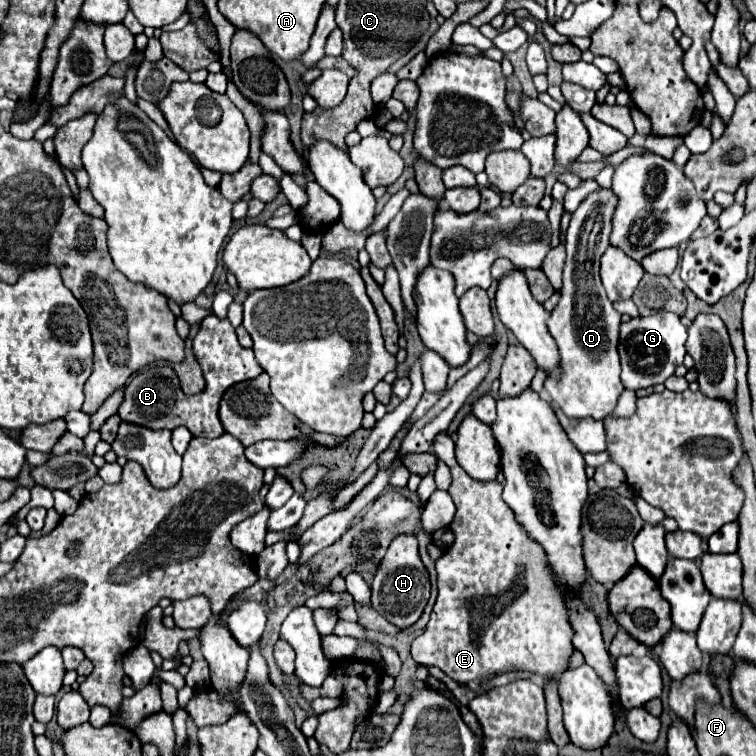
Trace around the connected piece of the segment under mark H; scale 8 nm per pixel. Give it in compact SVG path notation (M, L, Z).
M416 536L394 538L392 544L388 546L388 552L382 558L378 572L374 576L374 582L372 582L372 606L374 606L374 610L380 612L394 626L404 630L420 618L428 598L430 598L430 578L428 578L426 566L420 560Z

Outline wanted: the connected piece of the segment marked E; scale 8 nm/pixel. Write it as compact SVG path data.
M440 432L440 436L436 436L436 440L434 440L434 444L432 444L432 452L434 452L442 462L446 462L446 466L450 468L452 478L454 478L448 492L450 492L450 496L452 496L452 500L454 500L454 504L456 504L456 518L454 518L454 522L450 524L450 528L452 528L456 540L454 540L454 544L442 554L442 558L436 560L436 570L438 570L438 598L436 598L436 604L434 604L434 610L432 610L432 618L430 618L428 626L426 626L426 632L420 636L420 648L422 648L422 650L420 650L420 652L422 652L420 664L440 668L446 676L450 676L450 678L456 680L456 682L470 682L470 680L482 680L482 682L484 682L484 680L490 680L490 678L494 678L498 672L502 672L502 670L506 670L506 668L512 668L512 666L514 666L514 668L520 668L520 670L534 672L534 674L538 674L538 676L542 676L542 678L546 678L546 676L558 676L558 674L566 668L566 662L568 662L570 654L574 652L574 648L572 648L572 636L574 636L574 632L572 632L572 626L570 626L570 622L568 622L568 610L566 610L566 606L564 606L564 596L560 596L562 590L554 584L550 572L546 570L544 550L542 550L536 542L532 542L532 540L526 536L526 532L524 532L524 530L520 528L520 524L516 522L514 512L504 504L504 500L502 500L502 484L500 484L500 482L496 482L496 480L492 480L492 482L472 480L472 478L460 468L460 464L458 464L456 458L454 458L454 442L452 442L452 438L448 436L448 432Z

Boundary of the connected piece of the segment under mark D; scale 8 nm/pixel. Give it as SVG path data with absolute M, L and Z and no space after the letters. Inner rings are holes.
M600 188L590 194L570 218L566 234L566 266L562 276L562 292L556 308L548 320L548 332L556 340L560 352L560 376L558 380L546 376L544 390L572 418L596 418L604 420L614 408L624 386L620 382L620 314L608 300L604 286L600 284L600 256L610 246L608 236L612 230L612 212L616 208L616 196L610 190Z

